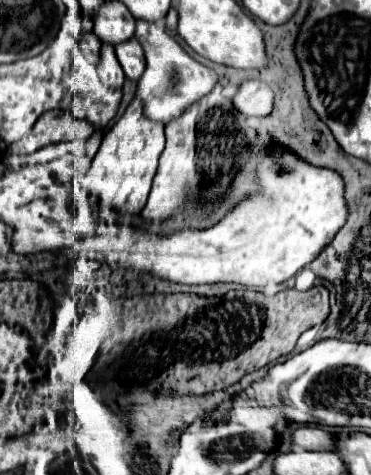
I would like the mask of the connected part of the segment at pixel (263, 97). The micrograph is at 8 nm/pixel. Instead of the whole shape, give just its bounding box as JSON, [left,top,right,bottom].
[232,80,272,116]

